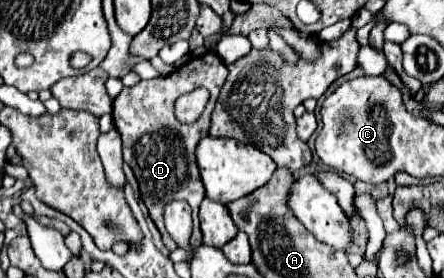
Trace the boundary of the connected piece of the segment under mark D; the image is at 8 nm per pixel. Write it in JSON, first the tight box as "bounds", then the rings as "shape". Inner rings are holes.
{"bounds":[114,52,228,250],"shape":[[[206,52],[204,56],[190,58],[184,66],[172,70],[168,76],[160,76],[154,80],[142,80],[140,84],[132,88],[124,88],[116,98],[114,98],[114,128],[122,136],[122,148],[124,148],[124,162],[134,170],[138,184],[140,184],[140,194],[144,204],[150,210],[152,220],[156,222],[158,230],[162,232],[162,240],[170,250],[176,250],[178,244],[170,238],[170,234],[164,228],[164,206],[170,204],[172,200],[186,200],[192,208],[192,218],[194,218],[194,232],[190,238],[190,246],[200,246],[202,244],[202,232],[198,226],[198,208],[200,202],[204,200],[204,184],[198,172],[196,164],[196,144],[208,136],[210,128],[210,112],[216,104],[220,86],[224,84],[228,76],[228,68],[220,60],[218,54]],[[194,88],[208,88],[210,100],[206,104],[204,114],[192,122],[192,124],[182,124],[174,116],[174,102],[178,96],[192,92]]]}

